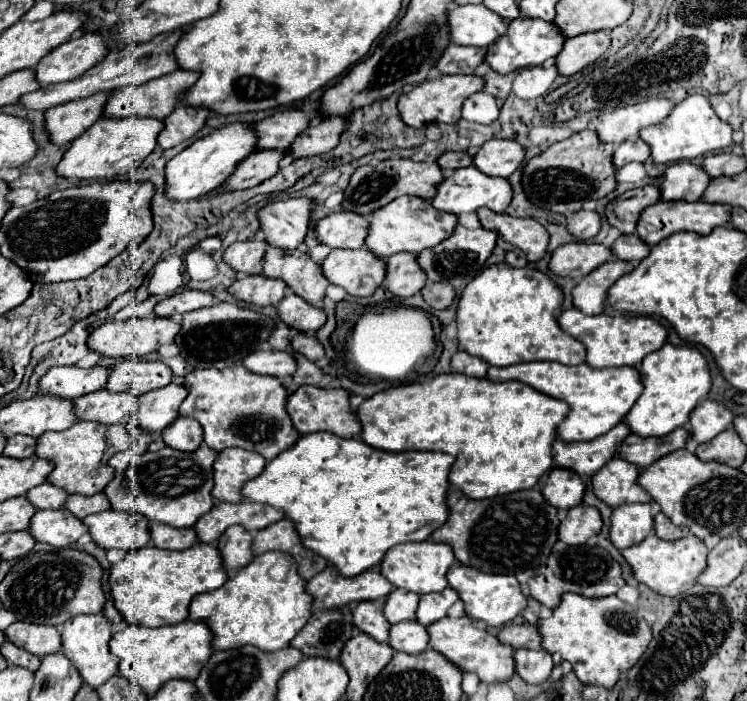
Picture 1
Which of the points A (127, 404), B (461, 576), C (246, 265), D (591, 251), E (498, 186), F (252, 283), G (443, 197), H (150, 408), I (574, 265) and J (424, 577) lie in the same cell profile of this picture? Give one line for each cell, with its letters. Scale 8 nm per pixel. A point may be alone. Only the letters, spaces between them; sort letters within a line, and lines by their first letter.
A
B
C
D I
E G
F
H
J

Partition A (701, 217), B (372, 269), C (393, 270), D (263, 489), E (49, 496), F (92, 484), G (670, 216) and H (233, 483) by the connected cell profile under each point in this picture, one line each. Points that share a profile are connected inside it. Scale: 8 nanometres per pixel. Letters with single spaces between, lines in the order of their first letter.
A G
B
C
D
E
F
H

